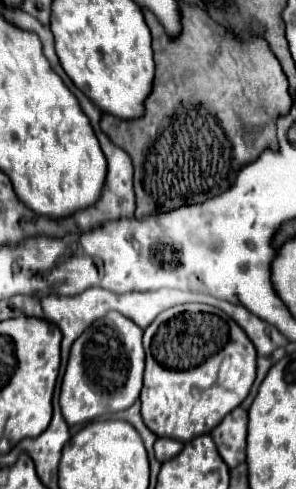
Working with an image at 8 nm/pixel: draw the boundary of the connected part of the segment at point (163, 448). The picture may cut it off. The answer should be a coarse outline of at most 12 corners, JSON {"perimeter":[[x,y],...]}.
{"perimeter":[[157,438],[155,458],[167,462],[183,450],[183,442]]}

